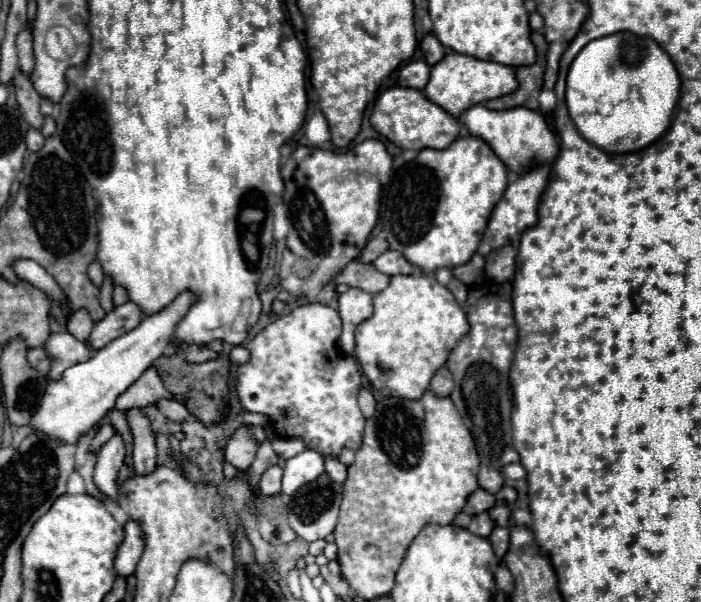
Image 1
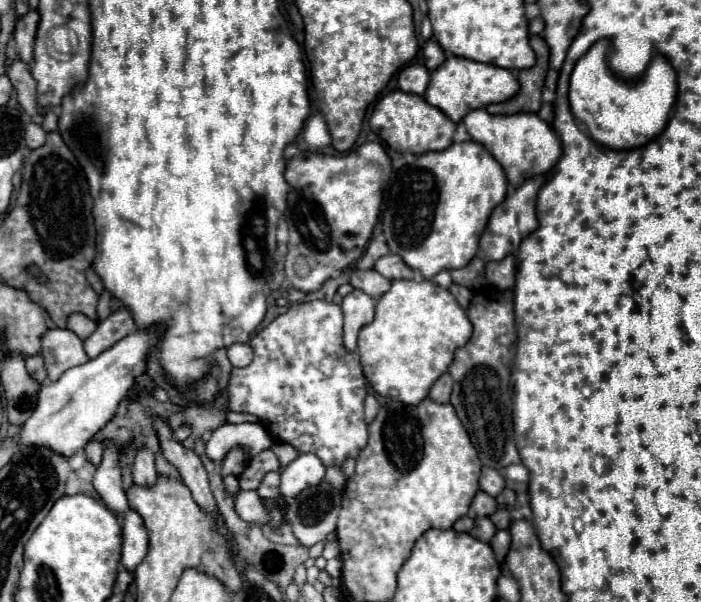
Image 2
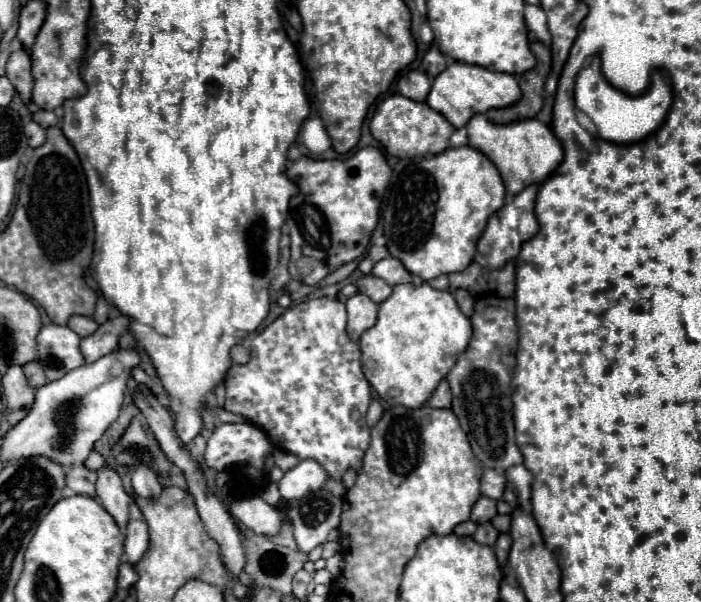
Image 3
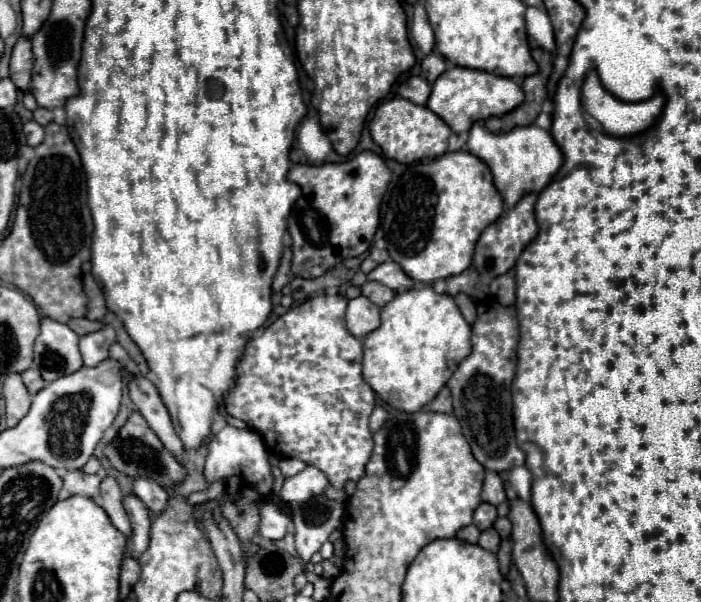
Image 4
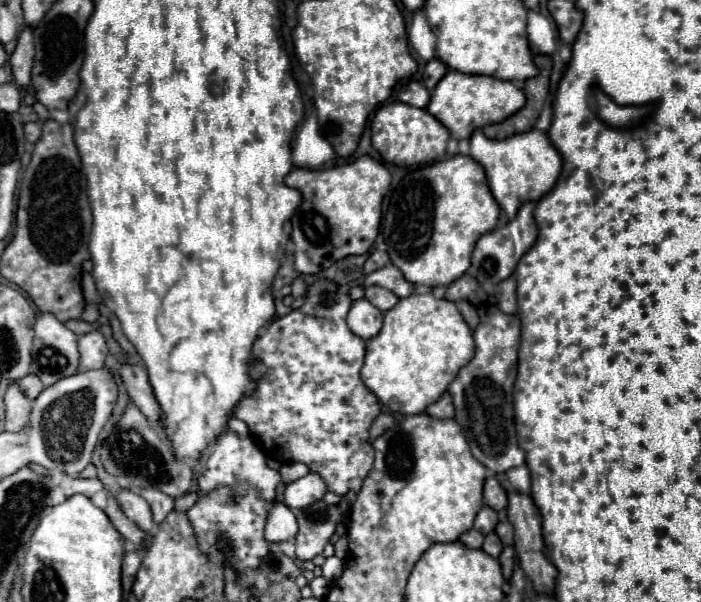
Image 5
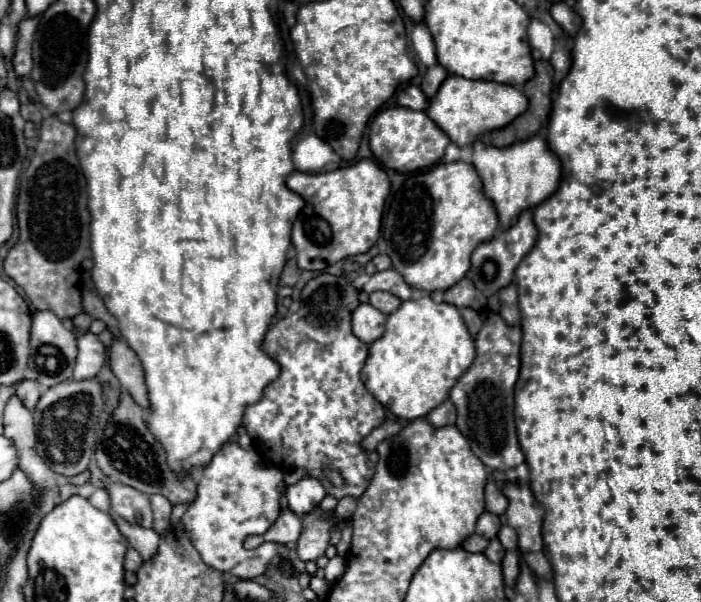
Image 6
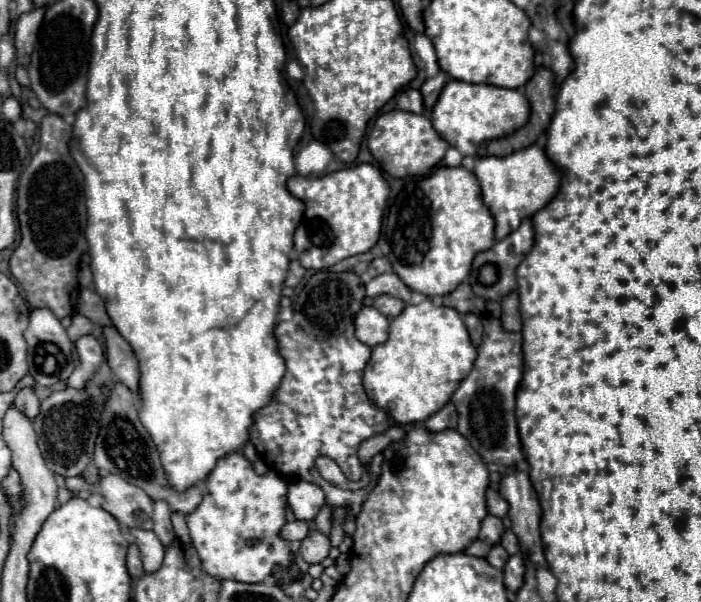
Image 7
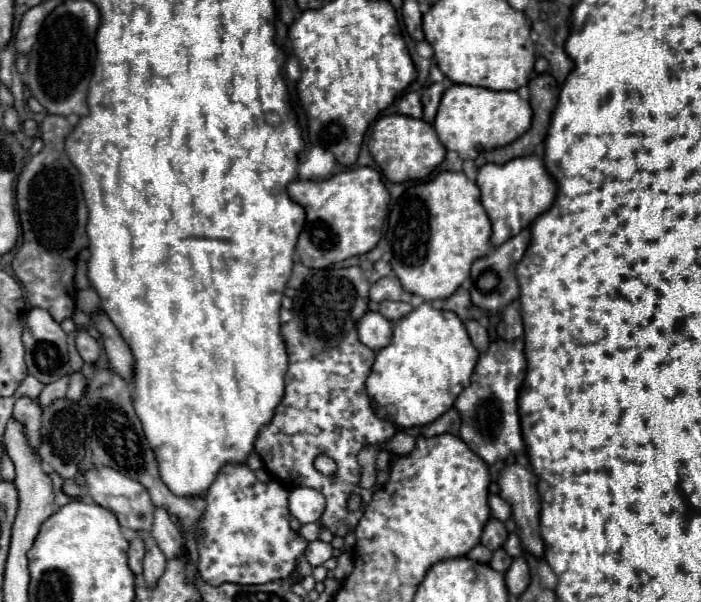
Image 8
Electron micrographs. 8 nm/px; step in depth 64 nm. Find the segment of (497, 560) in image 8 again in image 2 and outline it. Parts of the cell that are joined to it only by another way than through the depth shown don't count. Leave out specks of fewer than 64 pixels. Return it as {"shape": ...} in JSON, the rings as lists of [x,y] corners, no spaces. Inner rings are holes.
{"shape":[[[476,518],[474,520],[474,528],[470,530],[470,534],[474,538],[480,538],[482,542],[490,542],[492,536],[496,534],[496,526],[492,524],[490,518]]]}

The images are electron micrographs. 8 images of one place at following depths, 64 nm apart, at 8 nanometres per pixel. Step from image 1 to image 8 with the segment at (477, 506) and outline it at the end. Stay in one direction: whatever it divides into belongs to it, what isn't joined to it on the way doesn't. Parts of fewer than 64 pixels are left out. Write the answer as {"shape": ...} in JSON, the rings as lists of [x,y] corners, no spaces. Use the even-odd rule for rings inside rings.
{"shape":[[[488,518],[480,542],[482,542],[486,548],[490,548],[490,550],[498,550],[498,548],[504,544],[506,536],[508,536],[508,532],[506,532],[506,528],[504,528],[504,522],[500,522],[500,520],[496,520],[496,518]]]}

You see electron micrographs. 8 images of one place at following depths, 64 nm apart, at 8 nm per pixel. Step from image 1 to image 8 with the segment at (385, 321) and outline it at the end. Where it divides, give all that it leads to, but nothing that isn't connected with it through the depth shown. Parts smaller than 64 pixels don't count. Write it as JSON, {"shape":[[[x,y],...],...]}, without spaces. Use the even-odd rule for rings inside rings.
{"shape":[[[422,302],[410,314],[394,322],[390,344],[376,352],[372,370],[366,378],[366,390],[380,418],[386,418],[400,428],[424,426],[436,420],[448,408],[452,408],[460,390],[468,386],[476,362],[478,362],[478,350],[472,346],[464,322],[454,312],[436,310],[432,308],[430,302]]]}

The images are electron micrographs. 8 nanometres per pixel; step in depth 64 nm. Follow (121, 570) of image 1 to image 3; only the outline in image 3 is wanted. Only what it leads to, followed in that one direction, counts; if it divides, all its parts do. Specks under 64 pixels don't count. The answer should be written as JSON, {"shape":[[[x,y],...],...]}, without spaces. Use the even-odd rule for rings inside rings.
{"shape":[[[130,504],[130,520],[126,526],[126,540],[124,540],[124,554],[128,564],[136,564],[144,552],[148,550],[148,524],[144,522],[142,512],[136,504]]]}

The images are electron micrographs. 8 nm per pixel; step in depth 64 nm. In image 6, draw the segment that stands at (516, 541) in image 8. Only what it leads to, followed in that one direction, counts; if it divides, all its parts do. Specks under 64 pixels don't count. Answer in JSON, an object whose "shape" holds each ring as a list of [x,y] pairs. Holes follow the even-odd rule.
{"shape":[[[502,526],[500,528],[500,532],[498,532],[498,538],[500,538],[500,542],[502,542],[502,546],[506,548],[506,550],[516,550],[518,546],[516,546],[516,532],[510,528],[510,526]]]}

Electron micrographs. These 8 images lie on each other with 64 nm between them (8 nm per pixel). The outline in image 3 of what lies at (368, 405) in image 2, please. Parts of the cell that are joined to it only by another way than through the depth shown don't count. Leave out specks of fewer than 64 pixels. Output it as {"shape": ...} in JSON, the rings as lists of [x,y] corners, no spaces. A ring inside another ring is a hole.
{"shape":[[[372,400],[370,402],[370,408],[368,408],[368,414],[366,414],[366,422],[368,422],[368,426],[374,426],[378,420],[380,420],[380,416],[382,416],[382,406],[380,406],[380,402],[378,400]]]}

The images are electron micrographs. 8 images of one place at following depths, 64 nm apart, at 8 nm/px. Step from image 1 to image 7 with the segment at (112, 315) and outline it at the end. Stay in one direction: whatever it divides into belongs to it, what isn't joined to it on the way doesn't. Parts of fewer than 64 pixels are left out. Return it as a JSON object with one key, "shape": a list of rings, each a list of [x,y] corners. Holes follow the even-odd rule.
{"shape":[[[82,336],[78,338],[76,342],[76,352],[78,352],[78,358],[80,358],[80,364],[74,368],[72,376],[68,378],[68,386],[72,388],[82,388],[86,386],[92,376],[98,372],[102,360],[104,360],[104,348],[102,344],[92,336]]]}

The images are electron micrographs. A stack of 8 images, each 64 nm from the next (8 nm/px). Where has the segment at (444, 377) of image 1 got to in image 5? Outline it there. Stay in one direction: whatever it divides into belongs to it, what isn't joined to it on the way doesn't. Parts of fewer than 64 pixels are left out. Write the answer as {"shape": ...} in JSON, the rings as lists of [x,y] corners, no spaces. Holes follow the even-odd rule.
{"shape":[[[444,392],[440,400],[436,400],[432,406],[428,406],[426,412],[434,418],[454,418],[454,406],[452,406],[450,394]]]}

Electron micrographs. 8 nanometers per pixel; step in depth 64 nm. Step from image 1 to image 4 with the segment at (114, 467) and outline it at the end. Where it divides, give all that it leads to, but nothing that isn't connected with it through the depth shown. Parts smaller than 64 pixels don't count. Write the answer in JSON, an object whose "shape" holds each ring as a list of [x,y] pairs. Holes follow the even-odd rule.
{"shape":[[[106,476],[102,478],[100,482],[100,494],[102,494],[102,508],[106,510],[106,514],[110,516],[112,524],[124,534],[124,536],[130,536],[132,530],[130,530],[130,522],[128,522],[128,514],[124,510],[124,494],[116,482],[114,476]]]}

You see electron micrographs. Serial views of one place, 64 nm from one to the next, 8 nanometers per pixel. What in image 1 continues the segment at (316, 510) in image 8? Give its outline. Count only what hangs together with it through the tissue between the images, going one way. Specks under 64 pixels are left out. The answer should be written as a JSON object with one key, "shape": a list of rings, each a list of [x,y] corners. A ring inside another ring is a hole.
{"shape":[[[306,448],[304,452],[286,460],[282,476],[282,492],[294,494],[302,484],[316,480],[324,472],[324,458],[316,450]]]}

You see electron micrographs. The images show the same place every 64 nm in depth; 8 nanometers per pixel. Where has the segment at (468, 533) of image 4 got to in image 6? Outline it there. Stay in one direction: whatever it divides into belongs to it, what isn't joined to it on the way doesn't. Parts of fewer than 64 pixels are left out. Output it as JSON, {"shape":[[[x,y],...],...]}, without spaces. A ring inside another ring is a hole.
{"shape":[[[472,534],[472,536],[468,536],[468,538],[462,542],[462,546],[464,546],[468,552],[484,552],[486,546],[488,546],[488,540],[486,540],[484,536],[480,536],[480,534]]]}

